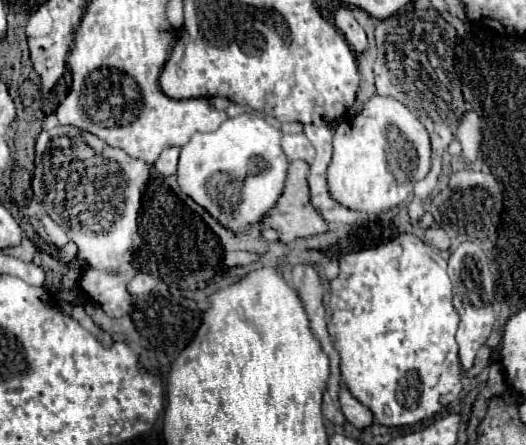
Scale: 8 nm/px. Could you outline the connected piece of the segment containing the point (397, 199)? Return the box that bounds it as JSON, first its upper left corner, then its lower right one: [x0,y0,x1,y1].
[328,95,430,213]

